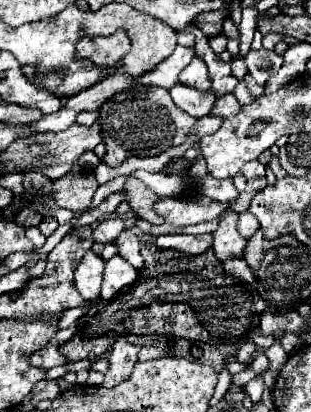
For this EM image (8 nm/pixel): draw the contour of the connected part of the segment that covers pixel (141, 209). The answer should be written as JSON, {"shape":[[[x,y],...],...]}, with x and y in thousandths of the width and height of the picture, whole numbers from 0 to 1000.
{"shape":[[[428,422],[408,427],[408,442],[389,461],[402,471],[402,490],[421,500],[421,519],[447,534],[473,534],[479,544],[524,544],[531,534],[492,510],[492,495],[518,485],[511,471],[498,471],[479,451],[466,451],[453,437],[441,437]]]}

